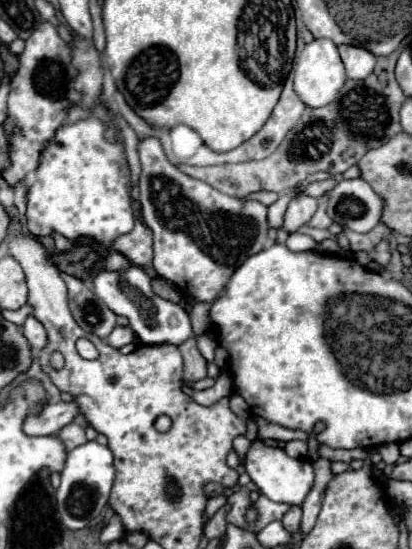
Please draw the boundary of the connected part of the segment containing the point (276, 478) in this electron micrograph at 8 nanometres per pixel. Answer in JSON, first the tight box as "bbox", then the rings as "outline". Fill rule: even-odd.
{"bbox":[245,442,313,506],"outline":[[[253,442],[247,460],[245,460],[245,470],[251,476],[251,480],[257,484],[257,488],[275,502],[287,502],[291,506],[299,506],[307,492],[313,486],[313,466],[307,460],[297,460],[289,458],[283,448],[277,446],[267,446],[263,442]]]}

